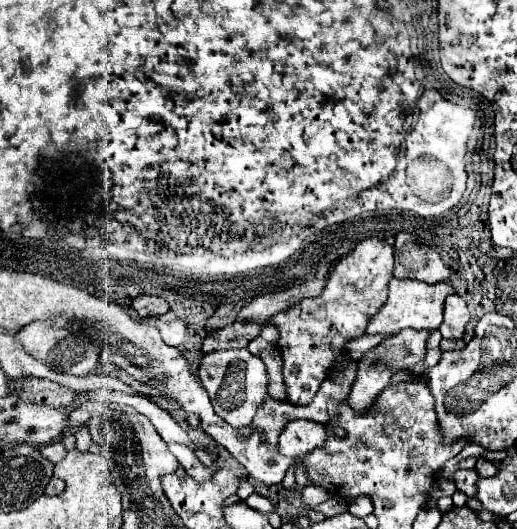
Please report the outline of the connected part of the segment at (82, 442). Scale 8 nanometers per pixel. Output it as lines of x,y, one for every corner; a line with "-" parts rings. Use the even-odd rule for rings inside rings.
86,426
78,428
78,430
74,432
74,436
76,436
76,450
88,452
88,448
90,448
90,444
92,444
92,438
90,438
88,428
86,428

